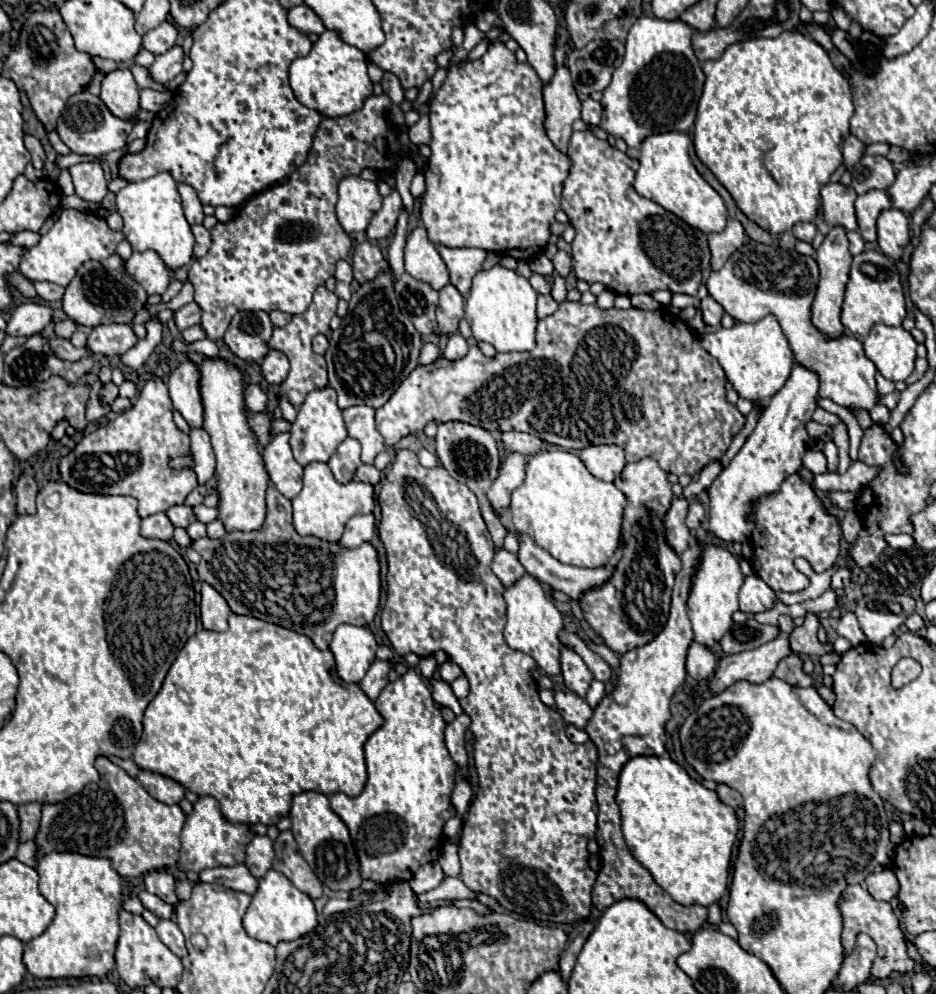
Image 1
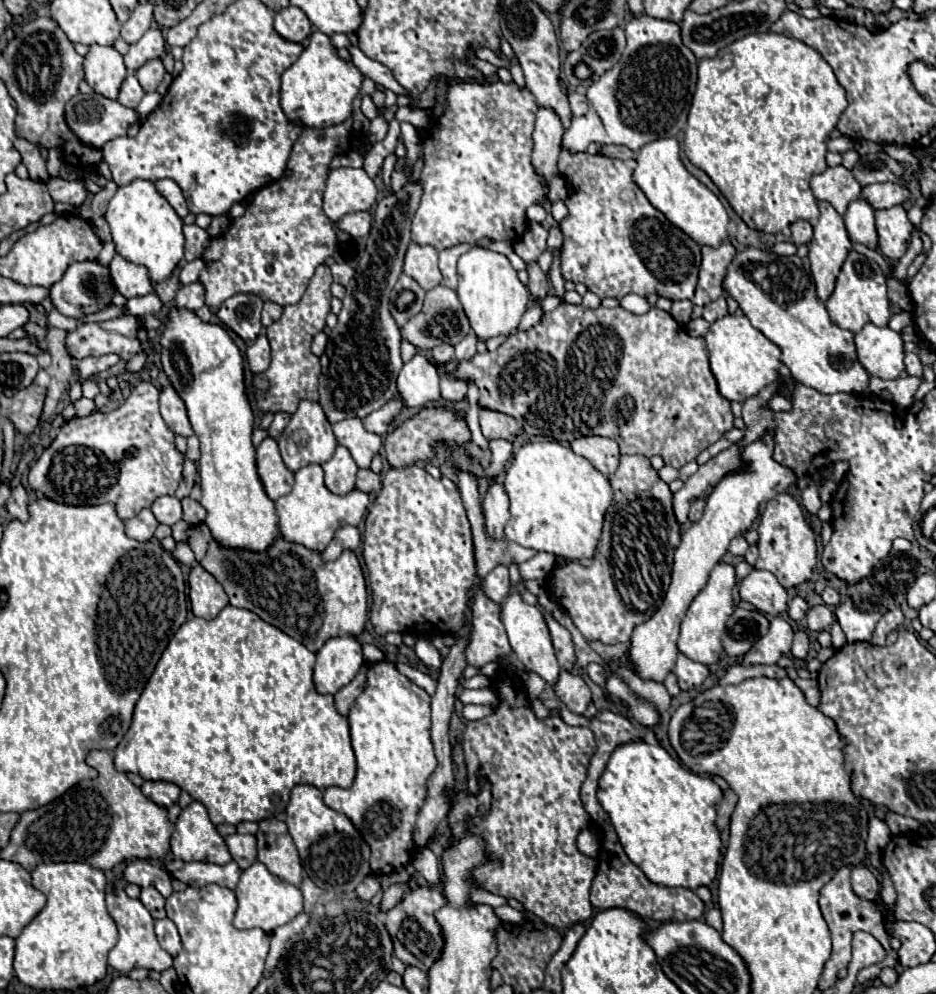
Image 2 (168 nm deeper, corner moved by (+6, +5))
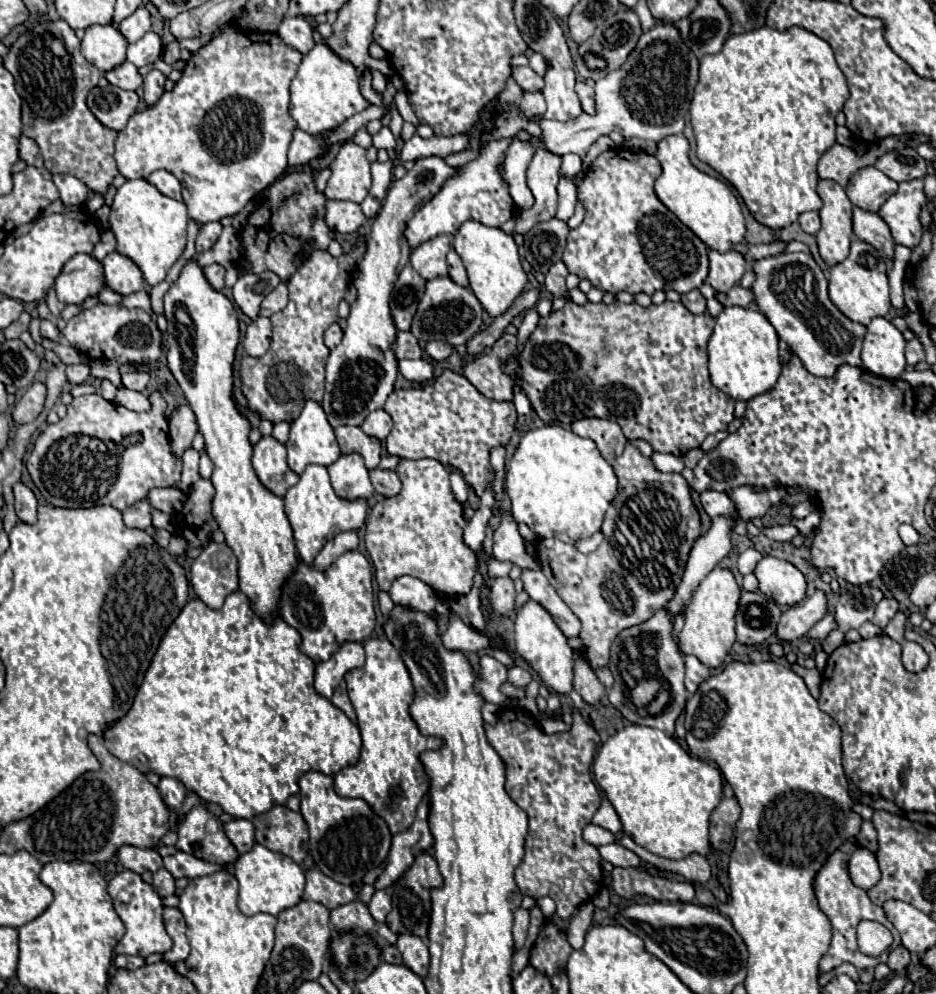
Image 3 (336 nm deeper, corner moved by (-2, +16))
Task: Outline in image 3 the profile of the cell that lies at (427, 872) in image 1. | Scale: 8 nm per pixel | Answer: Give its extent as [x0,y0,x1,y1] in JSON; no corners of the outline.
[367,888,391,922]

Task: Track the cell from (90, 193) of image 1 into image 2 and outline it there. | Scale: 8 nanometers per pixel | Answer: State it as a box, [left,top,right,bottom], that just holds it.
[47,179,89,205]

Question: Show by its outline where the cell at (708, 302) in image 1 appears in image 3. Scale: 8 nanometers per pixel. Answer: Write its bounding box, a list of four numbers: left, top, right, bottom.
[717,286,755,308]

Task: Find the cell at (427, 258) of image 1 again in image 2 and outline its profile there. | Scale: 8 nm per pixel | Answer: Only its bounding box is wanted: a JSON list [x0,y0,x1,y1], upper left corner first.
[405,243,441,291]

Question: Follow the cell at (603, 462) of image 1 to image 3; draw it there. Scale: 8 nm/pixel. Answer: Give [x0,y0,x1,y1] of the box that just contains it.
[571,418,627,462]

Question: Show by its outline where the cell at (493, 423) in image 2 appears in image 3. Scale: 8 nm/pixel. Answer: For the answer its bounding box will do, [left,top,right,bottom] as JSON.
[463,334,517,400]

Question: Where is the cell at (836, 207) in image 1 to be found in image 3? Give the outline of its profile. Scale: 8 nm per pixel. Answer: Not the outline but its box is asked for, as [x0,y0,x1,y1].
[817,144,883,186]

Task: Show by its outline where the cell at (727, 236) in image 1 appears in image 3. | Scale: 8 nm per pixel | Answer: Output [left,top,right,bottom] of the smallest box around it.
[707,250,747,292]

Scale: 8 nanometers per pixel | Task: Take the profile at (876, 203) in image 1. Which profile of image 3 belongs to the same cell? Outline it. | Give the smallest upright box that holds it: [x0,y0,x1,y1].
[853,208,895,260]

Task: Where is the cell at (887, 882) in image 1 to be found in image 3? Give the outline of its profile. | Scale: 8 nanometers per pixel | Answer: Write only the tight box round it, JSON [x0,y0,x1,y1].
[849,848,881,888]

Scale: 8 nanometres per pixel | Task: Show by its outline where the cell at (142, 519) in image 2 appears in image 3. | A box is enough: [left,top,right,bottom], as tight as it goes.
[121,500,151,530]

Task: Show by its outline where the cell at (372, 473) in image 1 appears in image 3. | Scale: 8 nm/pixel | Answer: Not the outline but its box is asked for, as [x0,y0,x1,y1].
[369,468,401,498]

